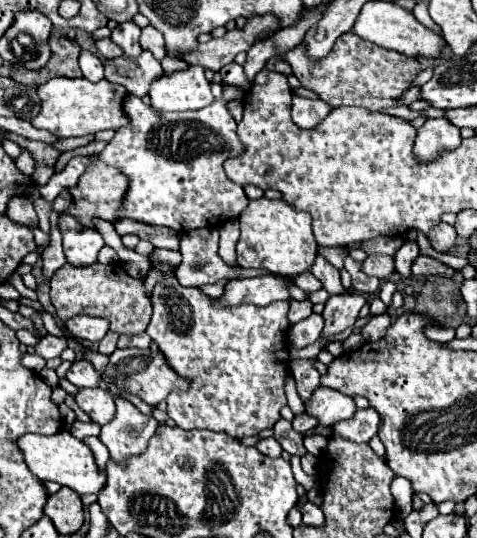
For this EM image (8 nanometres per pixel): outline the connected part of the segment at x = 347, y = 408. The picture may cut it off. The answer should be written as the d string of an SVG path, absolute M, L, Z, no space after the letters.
M318 388L314 390L310 402L306 402L306 412L316 416L320 424L330 426L342 420L348 420L356 412L356 404L350 396L330 390L330 388Z

